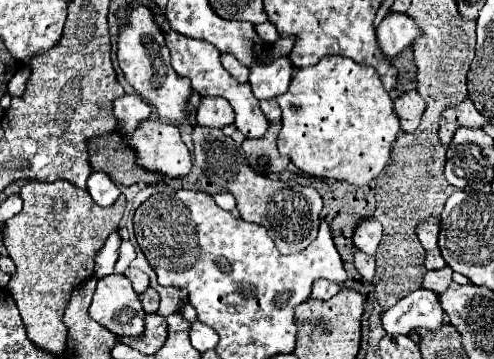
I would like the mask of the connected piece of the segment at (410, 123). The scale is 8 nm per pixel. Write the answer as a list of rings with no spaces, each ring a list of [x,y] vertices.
[[[413,90],[413,92],[405,92],[399,98],[395,98],[395,114],[401,120],[401,130],[403,132],[415,132],[421,116],[425,110],[425,102],[423,98]]]

